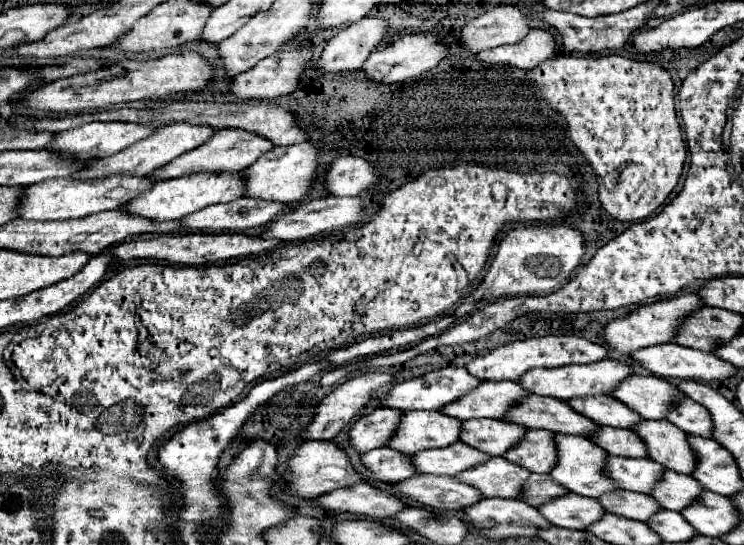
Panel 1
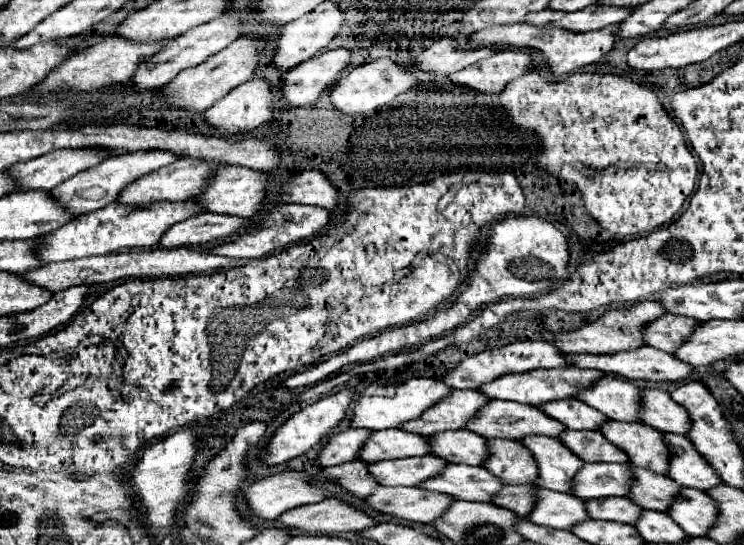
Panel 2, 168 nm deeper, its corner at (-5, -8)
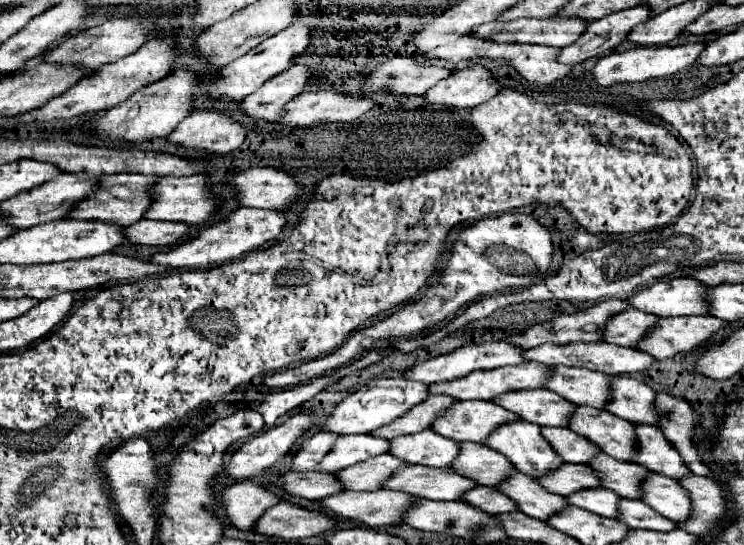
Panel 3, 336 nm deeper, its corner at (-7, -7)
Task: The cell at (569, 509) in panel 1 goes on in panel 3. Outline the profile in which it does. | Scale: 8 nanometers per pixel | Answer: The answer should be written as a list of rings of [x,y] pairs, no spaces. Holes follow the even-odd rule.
[[[514,472],[510,474],[506,480],[502,480],[498,484],[500,492],[506,494],[508,498],[512,498],[518,506],[520,512],[538,518],[538,520],[546,520],[548,516],[560,512],[564,506],[568,506],[566,498],[550,494],[548,490],[544,490],[538,480],[534,480],[532,476],[526,476],[522,472]]]

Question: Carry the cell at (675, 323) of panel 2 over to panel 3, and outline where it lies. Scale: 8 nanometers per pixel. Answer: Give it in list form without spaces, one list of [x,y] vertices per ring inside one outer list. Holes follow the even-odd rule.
[[[634,308],[622,310],[606,322],[602,340],[618,346],[634,346],[644,338],[644,334],[648,334],[648,326],[652,326],[652,322],[656,322],[656,316],[652,314],[644,314]]]

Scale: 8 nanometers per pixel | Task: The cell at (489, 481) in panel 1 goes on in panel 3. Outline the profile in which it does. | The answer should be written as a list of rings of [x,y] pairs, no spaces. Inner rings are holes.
[[[400,466],[382,488],[400,490],[428,500],[460,500],[466,490],[472,490],[476,482],[456,474],[454,470],[432,470],[428,466]]]

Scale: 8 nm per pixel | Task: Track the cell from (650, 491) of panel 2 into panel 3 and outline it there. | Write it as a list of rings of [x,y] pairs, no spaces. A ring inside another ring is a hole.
[[[598,454],[588,460],[588,466],[600,476],[604,488],[616,492],[622,498],[640,498],[640,484],[648,470],[632,462],[620,462],[608,454]]]

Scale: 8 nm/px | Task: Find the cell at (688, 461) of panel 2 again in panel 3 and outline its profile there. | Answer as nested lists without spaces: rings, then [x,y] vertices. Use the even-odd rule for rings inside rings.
[[[636,424],[634,434],[636,434],[636,446],[640,446],[638,454],[632,458],[634,464],[640,464],[652,472],[676,480],[690,474],[690,470],[684,468],[680,454],[676,454],[676,448],[664,442],[664,436],[660,434],[660,430],[656,430],[656,426]]]

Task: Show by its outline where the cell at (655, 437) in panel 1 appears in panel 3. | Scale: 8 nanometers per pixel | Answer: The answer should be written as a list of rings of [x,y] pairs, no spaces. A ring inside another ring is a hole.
[[[578,406],[570,416],[568,428],[594,442],[612,458],[630,460],[636,456],[638,446],[634,438],[634,424],[608,414],[608,410]]]

